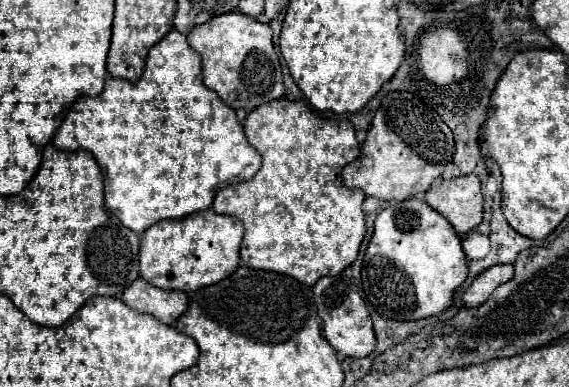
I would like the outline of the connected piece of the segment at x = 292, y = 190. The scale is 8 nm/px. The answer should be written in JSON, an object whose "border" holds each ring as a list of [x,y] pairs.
{"border":[[[278,98],[248,112],[242,126],[248,142],[260,152],[262,166],[254,178],[220,188],[212,204],[214,212],[236,216],[244,224],[240,264],[256,270],[286,274],[308,286],[318,282],[322,276],[340,274],[356,260],[366,232],[362,212],[362,200],[366,194],[354,188],[346,188],[340,178],[342,168],[360,154],[360,146],[354,136],[354,124],[350,120],[320,118],[302,100],[290,102]]]}

